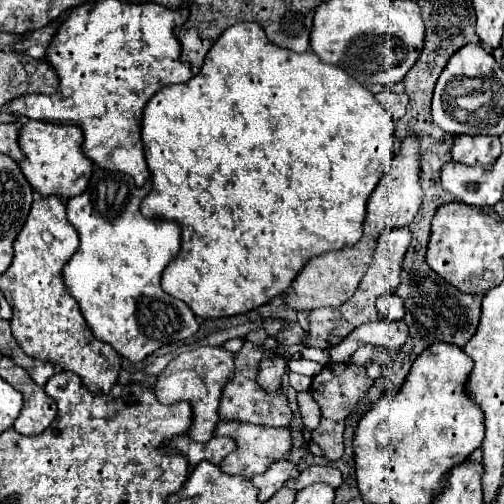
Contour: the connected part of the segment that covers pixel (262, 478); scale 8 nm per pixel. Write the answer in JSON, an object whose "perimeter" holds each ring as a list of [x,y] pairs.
{"perimeter":[[[282,458],[282,460],[276,460],[270,464],[270,468],[264,472],[264,474],[258,474],[252,478],[254,486],[260,490],[258,494],[258,500],[260,502],[266,502],[268,498],[272,498],[282,486],[286,480],[290,478],[296,478],[298,476],[298,466],[292,464],[290,460]]]}

